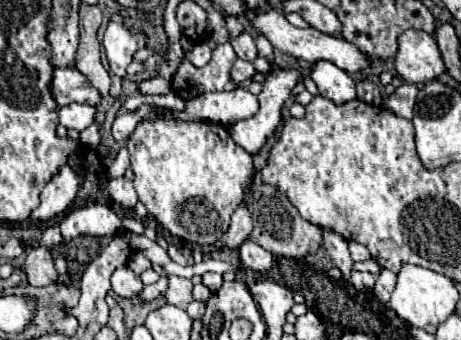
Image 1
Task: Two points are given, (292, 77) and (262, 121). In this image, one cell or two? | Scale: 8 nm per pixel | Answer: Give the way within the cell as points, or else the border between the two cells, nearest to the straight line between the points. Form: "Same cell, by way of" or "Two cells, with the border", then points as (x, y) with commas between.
Same cell, by way of (279, 91), (262, 119)

